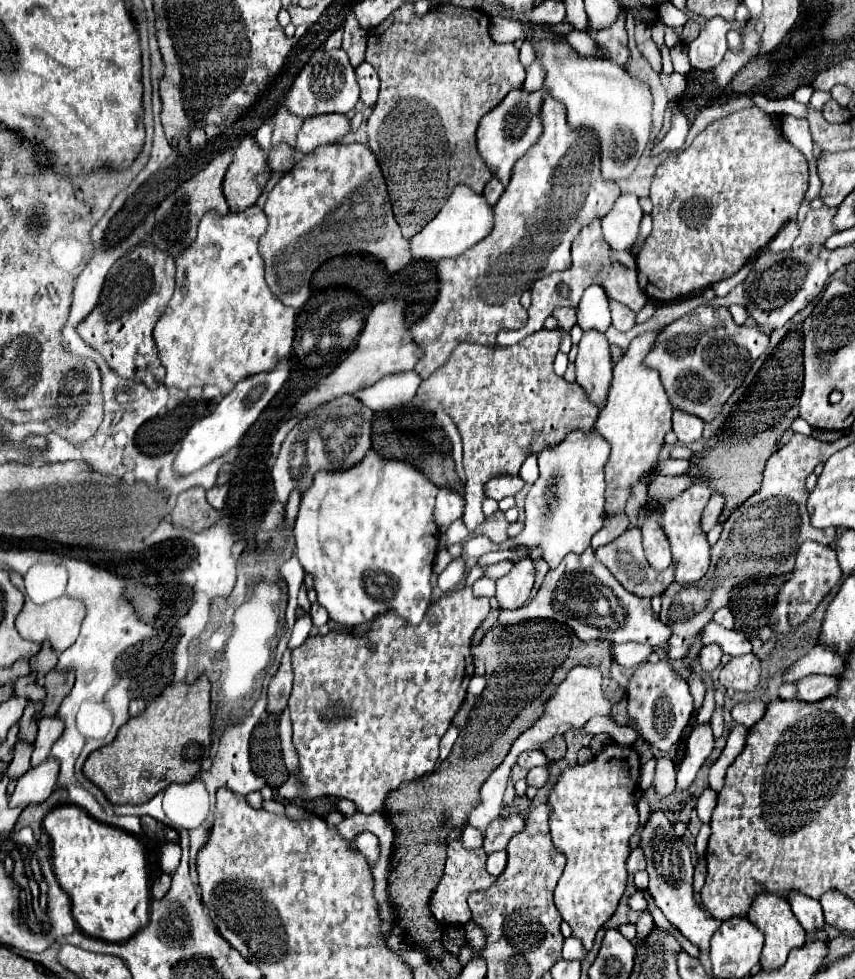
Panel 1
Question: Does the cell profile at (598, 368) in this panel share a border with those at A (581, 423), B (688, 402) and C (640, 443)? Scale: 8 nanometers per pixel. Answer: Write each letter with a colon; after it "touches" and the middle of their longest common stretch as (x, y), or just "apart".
A: touches (588, 394)
B: apart
C: touches (608, 387)

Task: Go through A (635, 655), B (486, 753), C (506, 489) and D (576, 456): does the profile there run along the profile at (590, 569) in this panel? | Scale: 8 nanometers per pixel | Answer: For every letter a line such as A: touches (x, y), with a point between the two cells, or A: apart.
A: touches (633, 642)
B: touches (548, 619)
C: apart
D: touches (567, 554)

